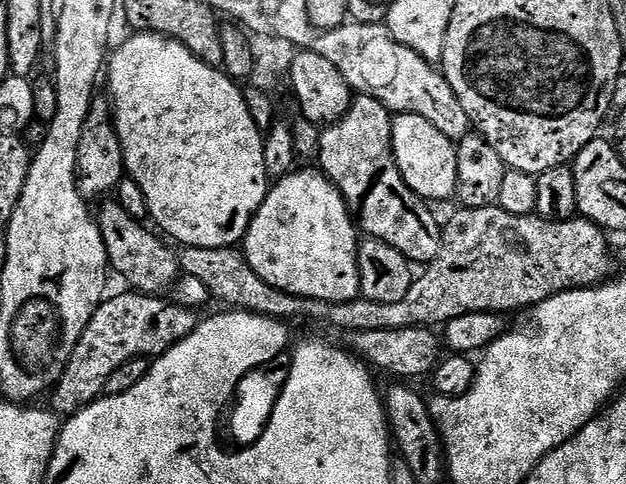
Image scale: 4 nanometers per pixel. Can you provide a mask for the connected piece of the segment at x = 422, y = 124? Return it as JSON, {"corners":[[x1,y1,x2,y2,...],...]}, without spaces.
{"corners":[[401,113,394,118,391,126,391,149,395,152,395,162,408,187,418,197,428,202,443,201,458,190,459,151,456,142,449,140,429,119,412,113]]}

